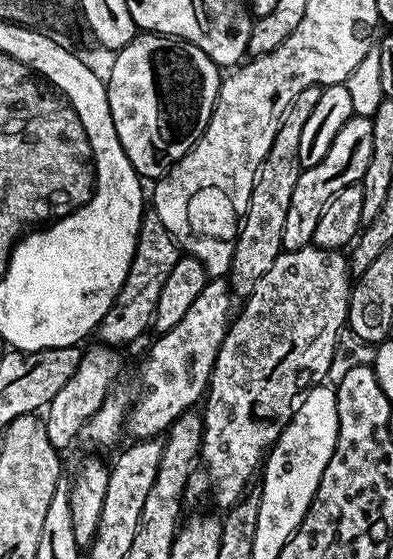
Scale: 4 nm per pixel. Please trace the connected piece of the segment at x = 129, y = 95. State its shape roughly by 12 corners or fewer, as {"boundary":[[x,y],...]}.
{"boundary":[[145,31],[106,98],[139,177],[163,177],[212,119],[220,66]]}

